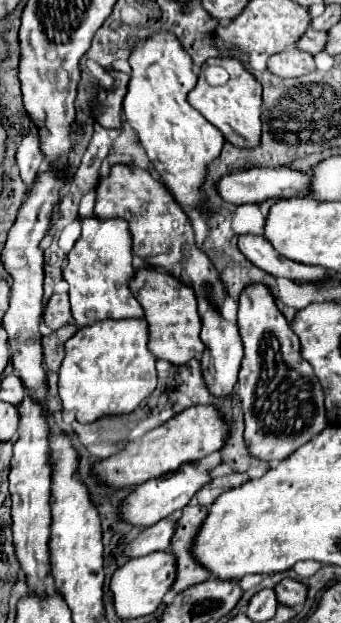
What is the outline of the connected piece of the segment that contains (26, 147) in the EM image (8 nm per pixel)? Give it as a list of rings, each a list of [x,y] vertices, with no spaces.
[[[32,126],[28,136],[22,138],[18,152],[16,152],[16,164],[20,168],[20,176],[26,182],[26,186],[32,186],[38,172],[44,168],[44,156],[38,144],[38,130]]]

